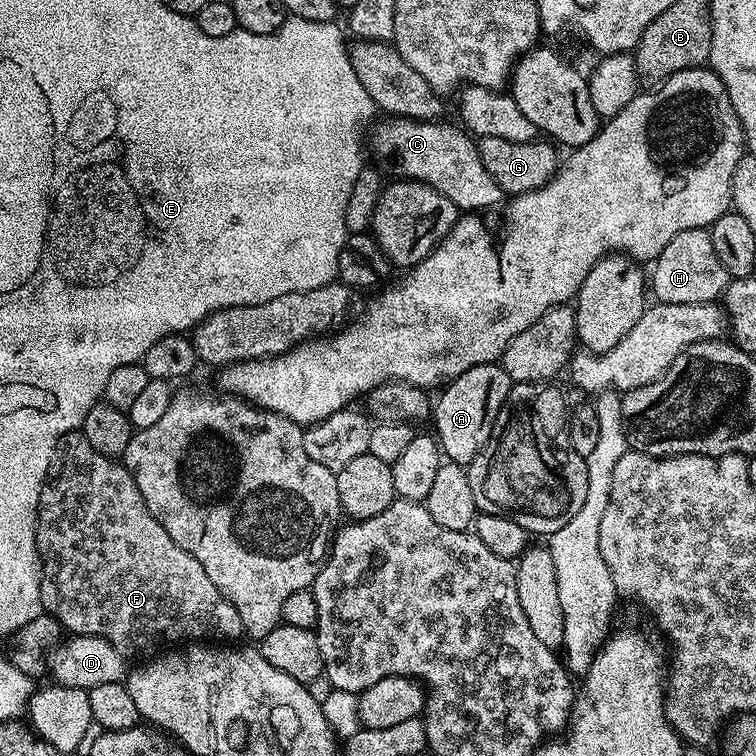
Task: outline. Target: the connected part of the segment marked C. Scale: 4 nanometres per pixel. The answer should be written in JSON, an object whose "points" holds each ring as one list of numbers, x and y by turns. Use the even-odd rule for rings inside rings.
{"points":[[400,116,384,118,380,125,377,123,371,129,371,155,373,152,380,160,392,160,401,177,438,190,454,202,457,210,465,213,476,214,481,211,479,208,492,208,500,199,503,201,506,194,498,182,486,174,486,166,482,166,482,158,476,149,476,140,463,127,442,123]]}

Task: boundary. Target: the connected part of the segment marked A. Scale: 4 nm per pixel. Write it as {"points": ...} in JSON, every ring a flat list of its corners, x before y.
{"points":[[499,363,483,364,466,370,439,393,440,401,434,404,434,435,441,453,451,463,467,466,484,449,513,383]]}

